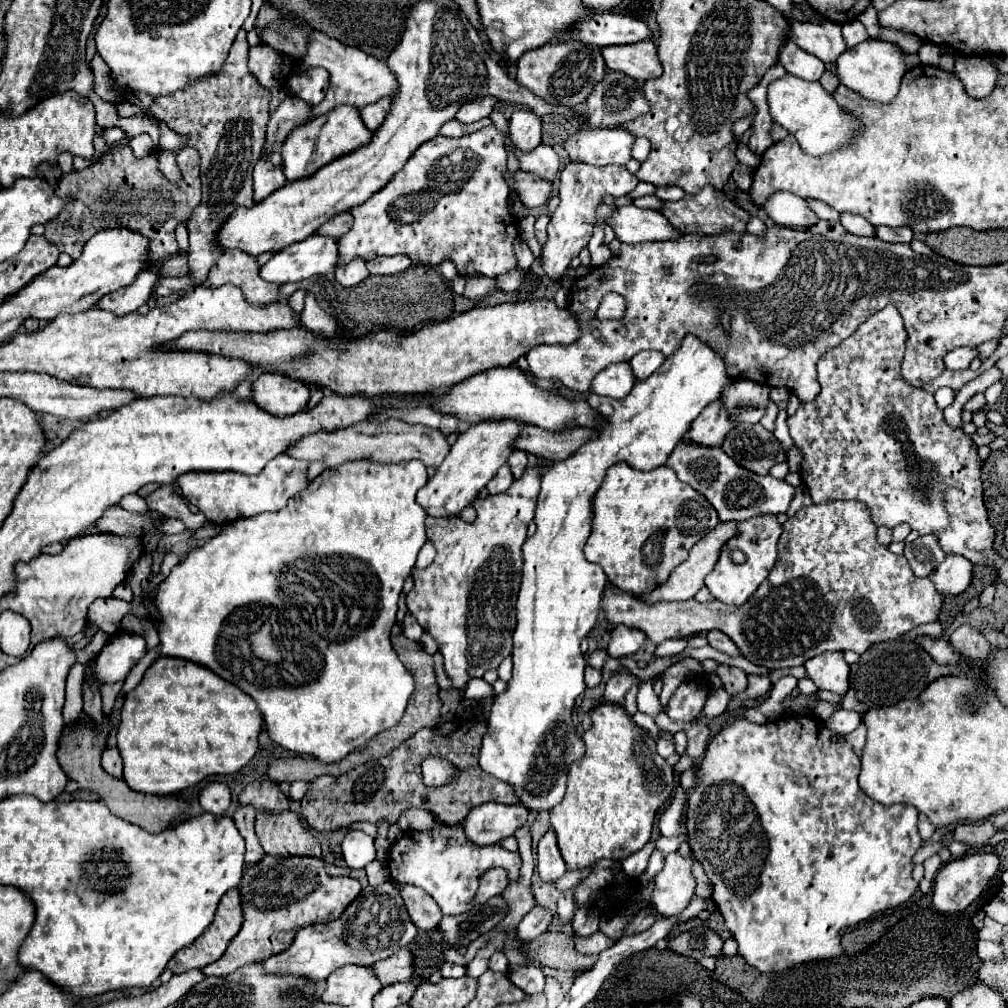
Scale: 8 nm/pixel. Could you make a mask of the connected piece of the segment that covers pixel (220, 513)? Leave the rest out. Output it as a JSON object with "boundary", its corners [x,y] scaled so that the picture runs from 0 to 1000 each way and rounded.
{"boundary":[[[285,450],[273,452],[253,472],[245,472],[237,468],[188,468],[180,472],[176,478],[182,492],[189,500],[193,500],[199,508],[203,508],[203,512],[213,520],[231,518],[235,514],[247,514],[261,508],[275,508],[285,500],[287,492],[293,492],[303,482],[307,482],[305,460],[295,458]]]}

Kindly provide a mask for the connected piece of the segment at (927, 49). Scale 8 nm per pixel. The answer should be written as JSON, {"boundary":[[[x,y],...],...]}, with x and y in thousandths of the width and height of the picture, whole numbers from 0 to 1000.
{"boundary":[[[916,42],[910,52],[914,63],[924,63],[924,65],[932,63],[932,54],[934,54],[934,48],[930,44],[922,44],[922,42]]]}

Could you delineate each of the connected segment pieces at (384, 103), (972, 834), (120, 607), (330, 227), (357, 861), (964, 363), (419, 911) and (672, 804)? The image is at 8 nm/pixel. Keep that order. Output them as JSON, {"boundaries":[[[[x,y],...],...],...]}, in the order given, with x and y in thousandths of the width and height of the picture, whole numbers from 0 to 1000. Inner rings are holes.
{"boundaries":[[[[378,97],[376,101],[362,105],[358,109],[358,117],[360,117],[362,125],[366,125],[366,129],[374,129],[382,121],[382,117],[386,113],[386,107],[388,107],[388,99],[386,97]]],[[[979,812],[979,813],[973,813],[973,815],[951,815],[947,819],[945,827],[947,827],[947,833],[963,837],[967,841],[973,841],[987,825],[989,823],[987,823],[985,815]]],[[[100,593],[88,601],[88,617],[98,621],[106,629],[118,625],[118,617],[124,609],[130,607],[130,599],[120,593]]],[[[344,208],[344,210],[338,210],[334,214],[330,214],[328,218],[324,218],[322,222],[318,222],[318,226],[314,230],[318,230],[318,234],[332,234],[332,236],[338,236],[342,230],[346,230],[350,222],[350,212]]],[[[346,823],[338,835],[338,849],[344,861],[362,861],[372,851],[370,831],[358,823]]],[[[947,345],[936,357],[941,367],[957,367],[965,355],[969,355],[967,345]]],[[[396,877],[396,885],[398,885],[398,891],[404,899],[404,905],[410,913],[410,917],[416,923],[430,923],[432,919],[436,919],[438,903],[436,903],[434,895],[422,883],[418,883],[410,877]]],[[[672,778],[668,792],[664,794],[664,798],[660,800],[660,804],[654,810],[654,821],[656,821],[658,829],[668,829],[668,831],[680,829],[678,815],[676,815],[678,800],[680,800],[680,784],[678,784],[676,778]]]]}

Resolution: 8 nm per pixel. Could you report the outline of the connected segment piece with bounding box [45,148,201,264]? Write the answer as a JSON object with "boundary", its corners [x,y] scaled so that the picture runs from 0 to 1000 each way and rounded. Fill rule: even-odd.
{"boundary":[[[120,147],[112,155],[96,161],[80,171],[64,173],[55,185],[57,188],[78,188],[76,190],[76,208],[64,208],[59,216],[45,222],[45,236],[53,240],[59,250],[66,250],[72,258],[80,254],[84,240],[102,226],[122,224],[142,232],[148,238],[148,258],[162,260],[178,250],[174,228],[180,220],[186,220],[191,214],[193,206],[199,202],[199,181],[197,181],[197,151],[193,147],[182,147],[176,153],[176,163],[182,171],[182,183],[170,183],[162,177],[156,163],[156,153],[136,157],[130,147]],[[122,190],[122,196],[116,196]],[[110,200],[126,204],[128,210],[122,210],[116,218],[108,218]]]}

